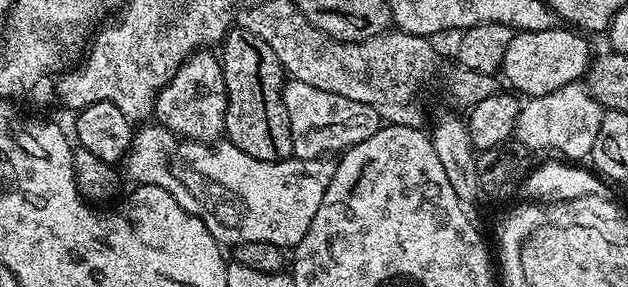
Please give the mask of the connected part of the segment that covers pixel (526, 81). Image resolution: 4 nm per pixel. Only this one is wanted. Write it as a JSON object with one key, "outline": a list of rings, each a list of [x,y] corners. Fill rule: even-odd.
{"outline":[[[569,26],[517,32],[511,38],[501,63],[501,72],[509,79],[508,87],[514,93],[528,98],[551,94],[563,86],[578,83],[586,75],[591,63],[589,44],[584,39],[586,37],[580,31]]]}

